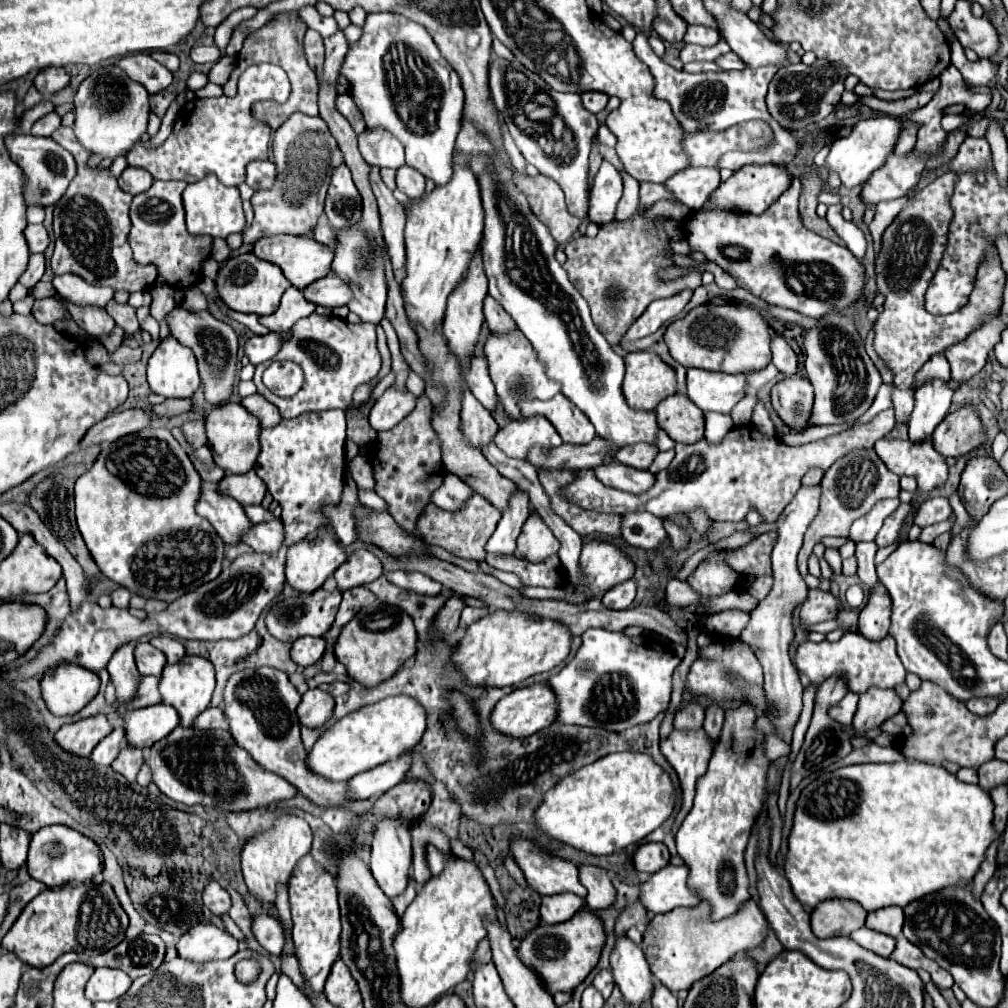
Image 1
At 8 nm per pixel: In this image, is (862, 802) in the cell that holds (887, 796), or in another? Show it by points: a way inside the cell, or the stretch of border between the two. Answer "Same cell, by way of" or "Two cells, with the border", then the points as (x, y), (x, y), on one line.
Same cell, by way of (876, 806)

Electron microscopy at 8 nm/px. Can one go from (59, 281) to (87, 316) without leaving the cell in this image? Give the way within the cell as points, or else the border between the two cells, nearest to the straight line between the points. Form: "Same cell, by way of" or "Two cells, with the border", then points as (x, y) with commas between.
Two cells, with the border (61, 296), (65, 297), (68, 301), (71, 301), (76, 305), (93, 305), (105, 308)

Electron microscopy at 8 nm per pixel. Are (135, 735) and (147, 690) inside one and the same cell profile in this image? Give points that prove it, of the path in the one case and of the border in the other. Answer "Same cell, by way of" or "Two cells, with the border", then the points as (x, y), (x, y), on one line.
Two cells, with the border (126, 709), (141, 709), (144, 707), (151, 707), (152, 705), (157, 705), (161, 702)

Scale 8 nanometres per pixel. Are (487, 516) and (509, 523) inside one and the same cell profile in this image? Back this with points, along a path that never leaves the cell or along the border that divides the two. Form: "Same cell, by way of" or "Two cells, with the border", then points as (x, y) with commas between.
Two cells, with the border (487, 553), (486, 543), (488, 543), (492, 533), (494, 533), (498, 526), (498, 521), (500, 521), (501, 517), (500, 510)

